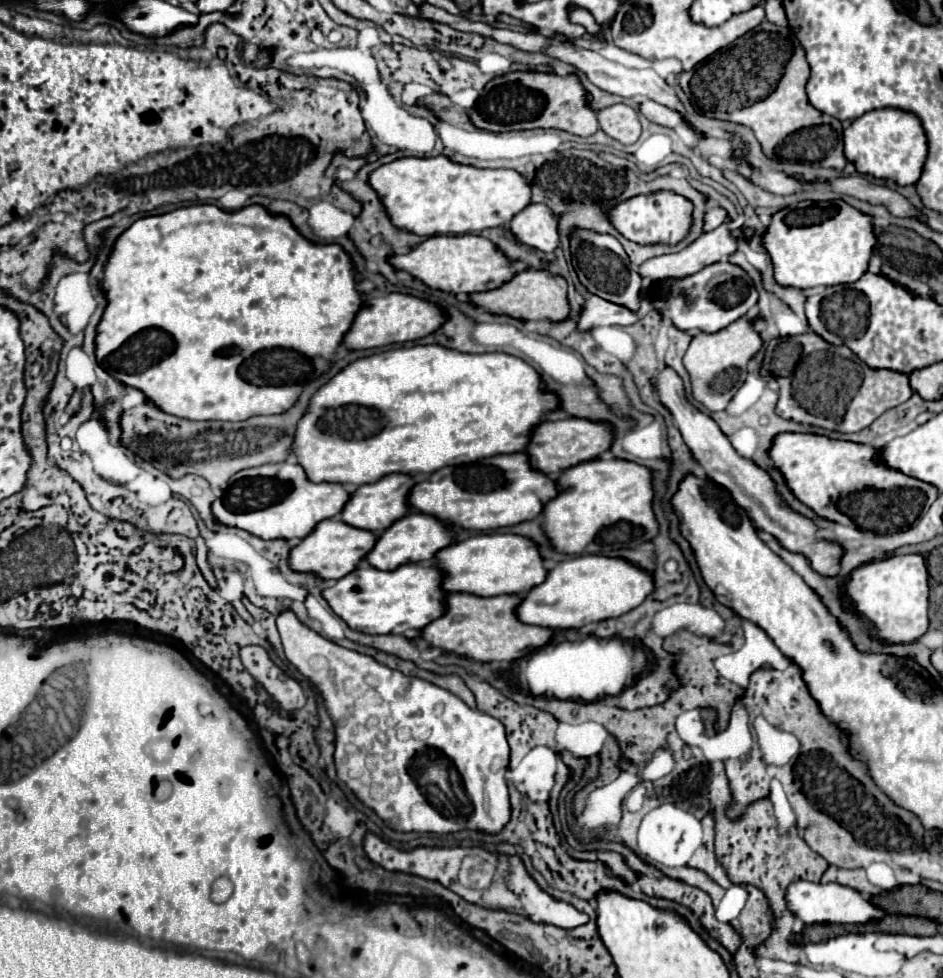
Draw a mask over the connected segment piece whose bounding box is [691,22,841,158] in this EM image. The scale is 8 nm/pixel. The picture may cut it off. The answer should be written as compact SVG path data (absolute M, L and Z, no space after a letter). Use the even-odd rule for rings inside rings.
M763 22L737 38L731 46L707 58L691 78L691 94L699 114L751 128L763 154L771 158L775 156L777 146L801 128L817 124L841 126L839 120L811 108L805 92L807 78L809 64L805 60L805 50L791 30L781 30L771 22Z

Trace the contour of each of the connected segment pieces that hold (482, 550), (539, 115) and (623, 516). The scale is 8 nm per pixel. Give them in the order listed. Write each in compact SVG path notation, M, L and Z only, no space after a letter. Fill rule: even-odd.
M477 534L461 542L453 542L435 554L443 572L441 588L445 592L465 592L475 596L525 594L547 576L537 546L517 534Z
M509 72L493 78L483 88L479 102L473 108L471 122L477 128L491 132L555 128L581 138L587 138L599 130L595 112L585 106L585 90L575 74L557 76L543 72Z
M587 460L575 468L567 468L557 478L557 496L543 506L541 528L551 546L563 554L605 554L621 548L633 548L657 536L659 526L651 510L651 470L627 460Z

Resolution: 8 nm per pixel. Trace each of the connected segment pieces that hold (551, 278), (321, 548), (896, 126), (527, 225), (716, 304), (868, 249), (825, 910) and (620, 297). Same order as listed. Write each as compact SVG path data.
M525 270L517 272L507 284L485 290L485 292L475 292L469 296L475 306L485 308L491 314L505 314L517 320L551 320L559 322L569 316L569 302L567 302L567 282L561 276L549 274L547 270Z
M337 518L323 520L309 536L291 548L291 556L287 560L295 572L311 572L321 580L339 580L365 558L365 554L375 546L375 540L377 538L369 530L353 528Z
M893 108L871 110L857 118L849 128L845 128L843 146L845 158L855 164L859 174L893 180L899 186L915 184L921 176L923 162L927 158L927 138L919 118L911 112Z
M529 204L511 218L509 232L515 242L541 252L553 252L559 246L557 218L545 204Z
M731 262L709 264L707 268L685 276L683 280L659 280L653 282L647 290L641 292L663 318L669 318L675 328L689 332L701 330L707 334L719 332L721 328L729 326L731 322L739 320L747 310L757 304L757 290L751 278Z
M843 200L827 202L825 208L833 208L833 214L823 222L813 224L789 226L785 222L785 212L777 212L771 216L767 230L761 236L761 244L771 256L773 280L779 286L807 290L815 286L849 284L859 280L867 272L867 264L875 248L871 216L861 214Z
M807 880L793 882L785 892L787 910L803 920L805 924L817 924L817 922L833 922L833 924L861 924L869 920L879 920L885 916L885 912L869 902L869 898L853 888L841 886L841 884L813 884Z
M573 228L569 236L569 248L571 248L571 258L573 268L579 274L579 280L583 286L613 304L619 304L623 308L631 308L631 312L639 312L639 290L641 290L641 276L637 270L629 268L629 256L623 250L623 244L617 236L613 234L601 234L601 232L591 232L585 228Z

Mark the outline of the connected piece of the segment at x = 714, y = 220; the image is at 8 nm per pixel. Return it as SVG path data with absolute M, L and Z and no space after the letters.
M709 206L705 216L703 216L703 230L709 232L709 230L715 230L719 224L723 224L727 220L727 212L723 208L717 208L717 206Z

